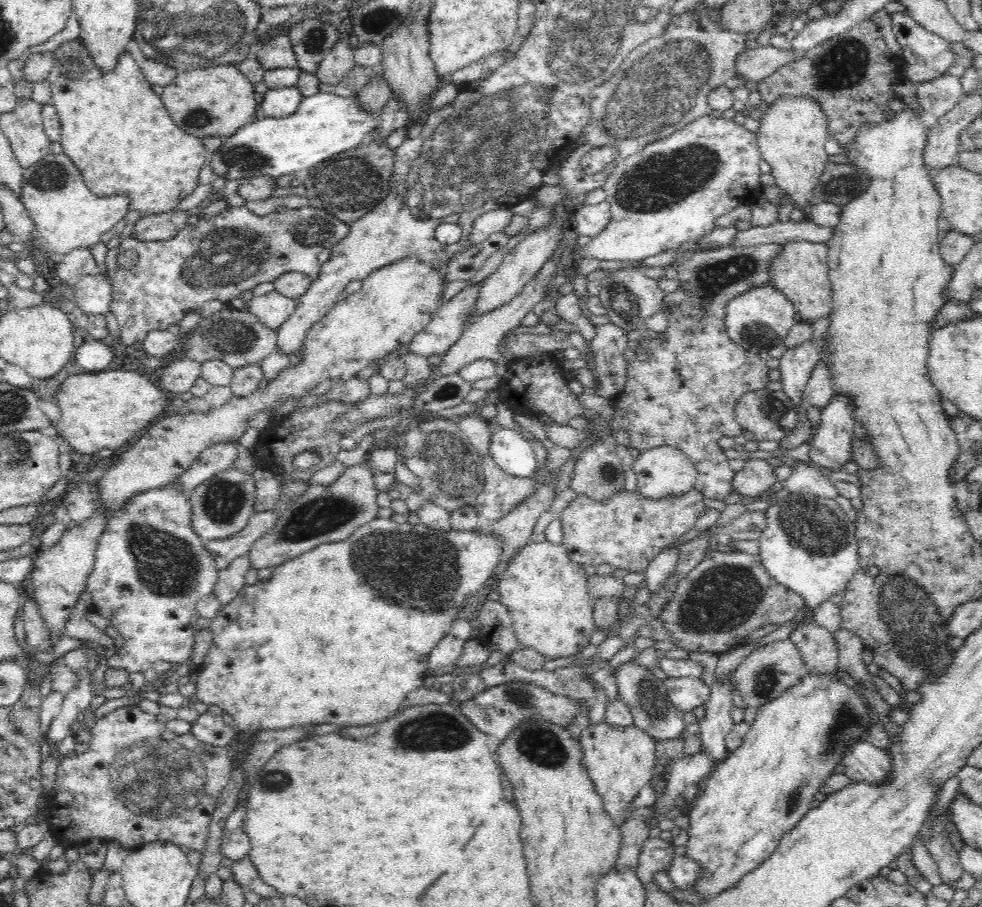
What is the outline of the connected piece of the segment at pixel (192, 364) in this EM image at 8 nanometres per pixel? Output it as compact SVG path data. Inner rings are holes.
M186 358L174 361L160 372L162 388L176 394L188 392L201 377L201 363Z

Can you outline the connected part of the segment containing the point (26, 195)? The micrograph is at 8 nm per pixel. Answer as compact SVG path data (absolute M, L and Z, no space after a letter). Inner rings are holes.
M50 153L48 156L25 169L22 203L37 227L35 238L45 253L54 258L70 254L76 248L88 248L101 242L101 236L111 231L131 210L131 201L126 194L98 195L90 191L78 166L66 154Z

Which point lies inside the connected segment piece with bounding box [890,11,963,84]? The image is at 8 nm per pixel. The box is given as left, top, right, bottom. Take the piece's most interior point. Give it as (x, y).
(928, 55)

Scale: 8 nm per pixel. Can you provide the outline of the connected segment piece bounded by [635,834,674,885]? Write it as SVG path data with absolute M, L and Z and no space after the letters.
M656 834L646 837L642 841L640 862L635 873L642 884L651 884L652 872L665 870L673 858L673 844L670 841L664 841Z

